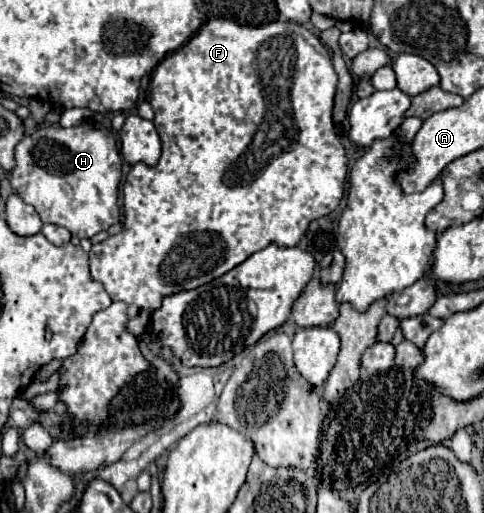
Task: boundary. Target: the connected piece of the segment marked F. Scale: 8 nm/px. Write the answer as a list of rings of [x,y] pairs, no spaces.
[[[208,19],[200,27],[200,31],[184,47],[168,55],[152,75],[150,105],[154,109],[154,125],[162,139],[162,157],[154,167],[146,163],[132,165],[124,183],[124,229],[118,235],[108,237],[98,245],[92,245],[92,279],[104,285],[112,301],[124,301],[146,311],[156,311],[162,305],[164,297],[180,291],[192,291],[222,277],[272,241],[280,247],[294,247],[306,233],[310,221],[332,213],[344,195],[348,159],[332,123],[332,105],[337,82],[338,77],[334,73],[328,47],[322,45],[312,31],[298,23],[292,25],[290,21],[274,21],[262,27],[244,27],[230,19]]]

